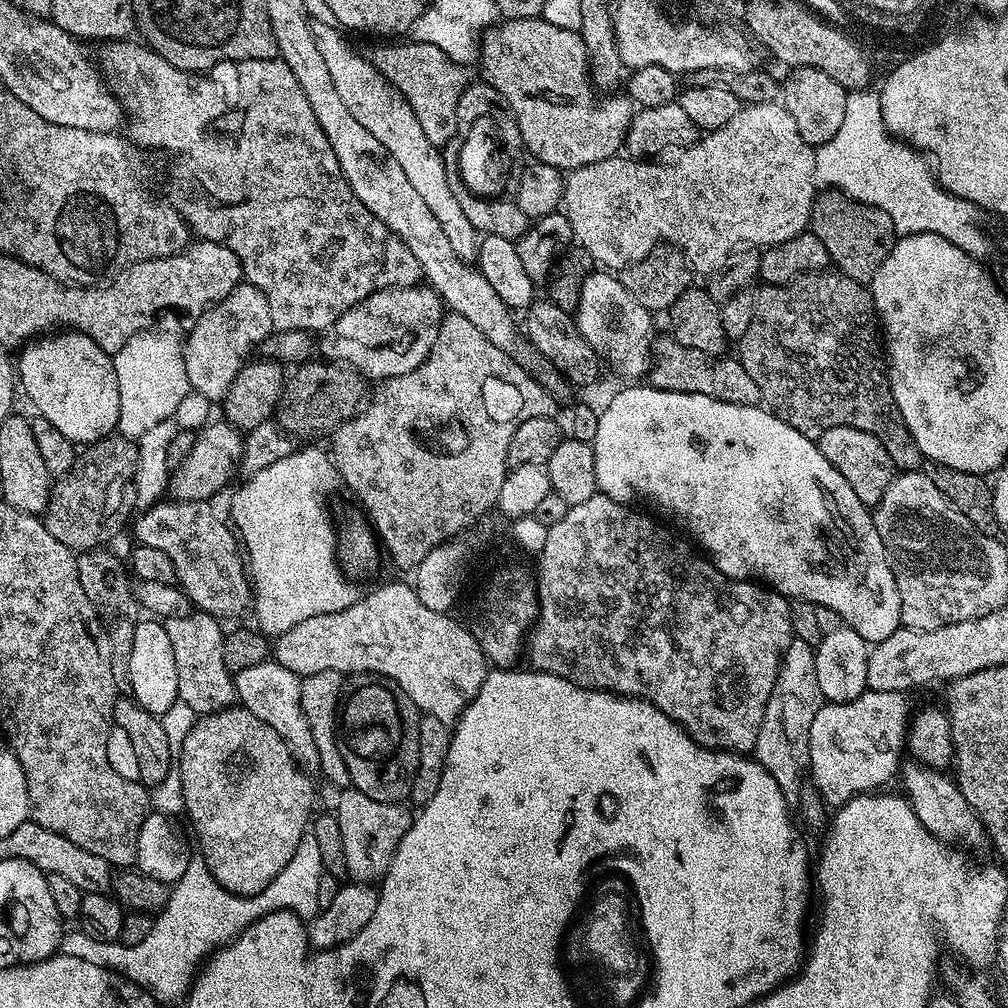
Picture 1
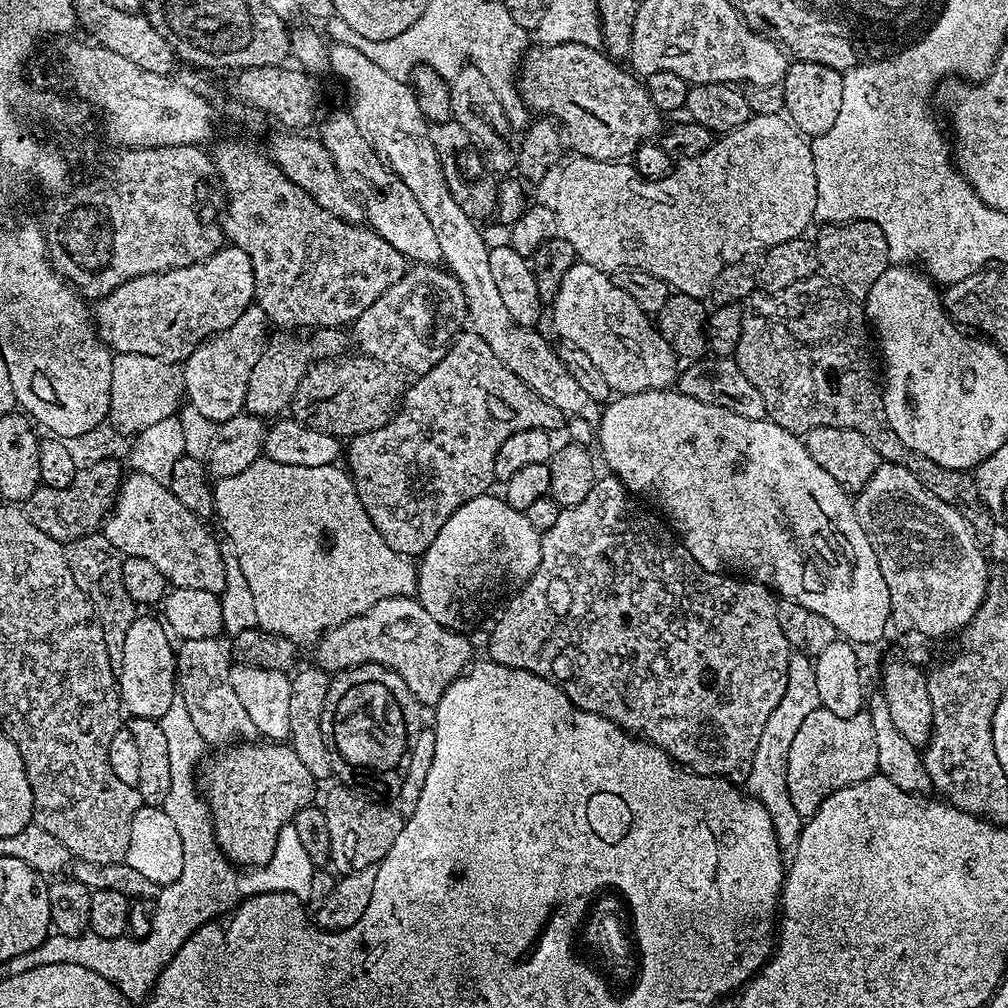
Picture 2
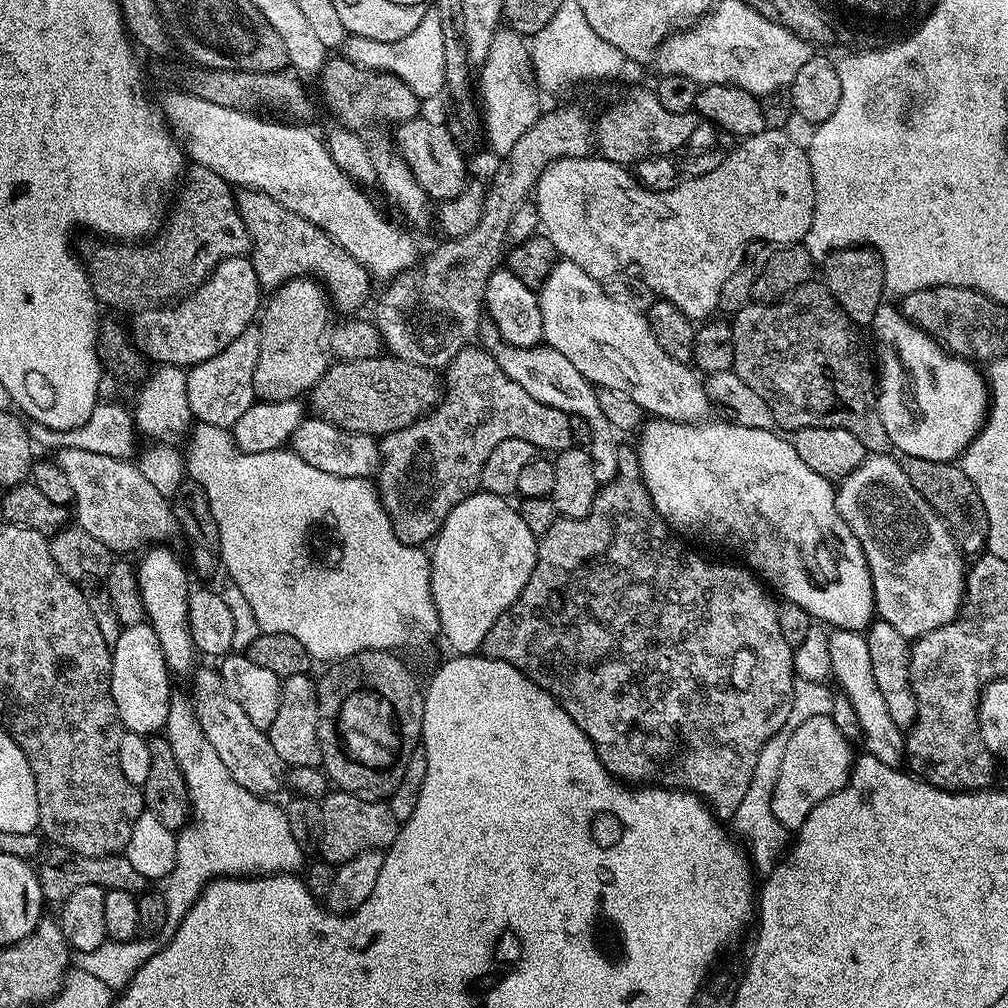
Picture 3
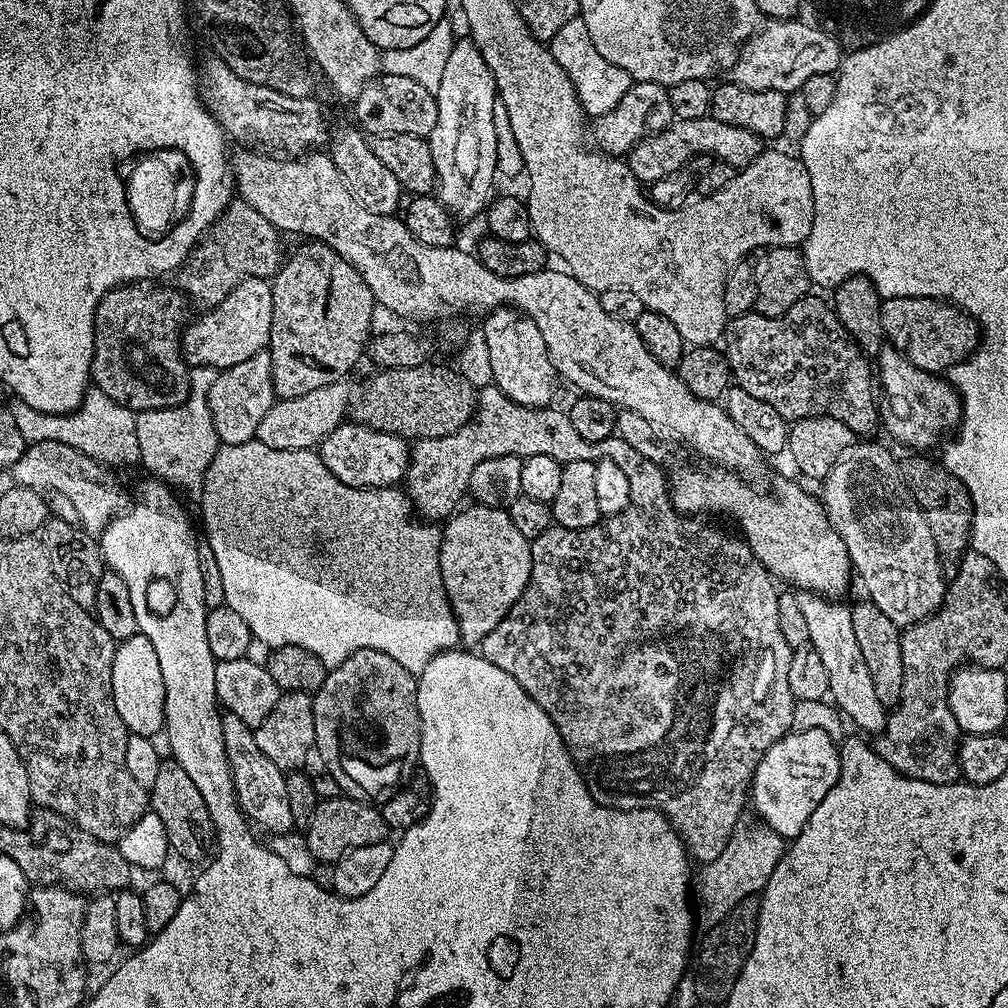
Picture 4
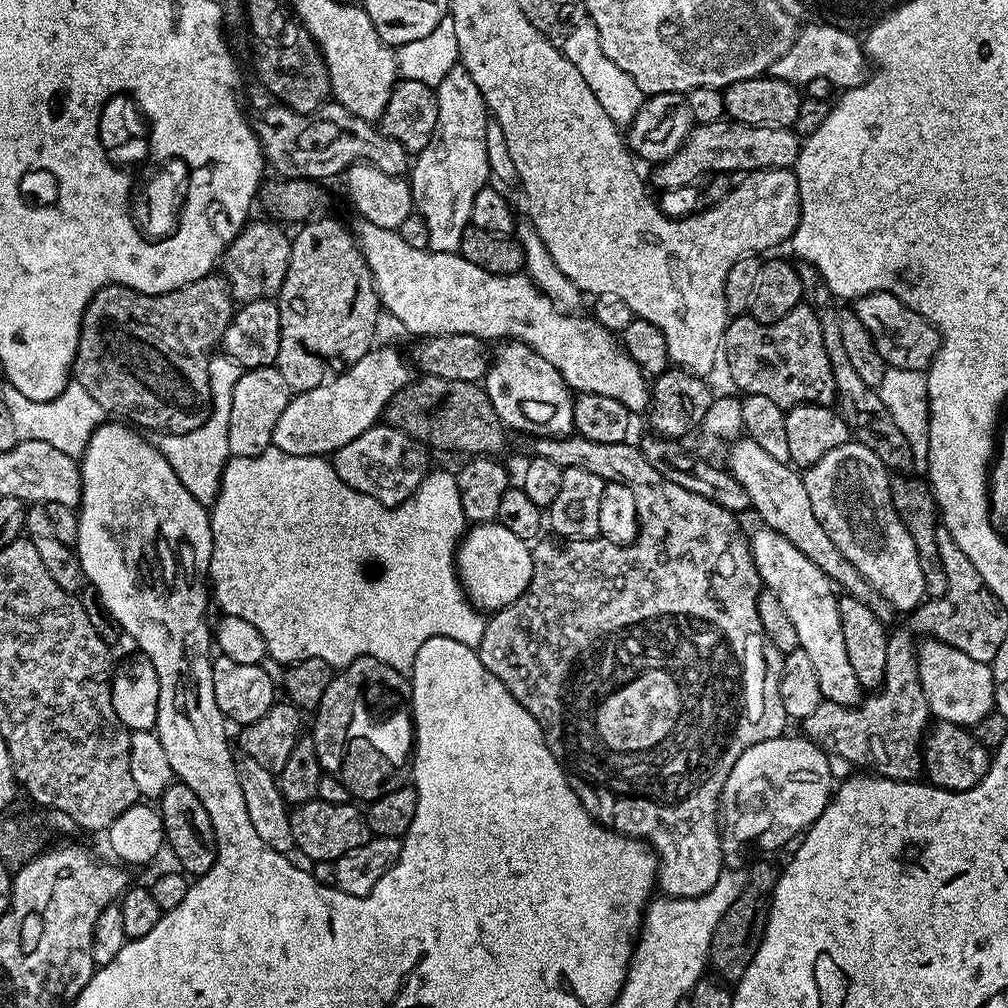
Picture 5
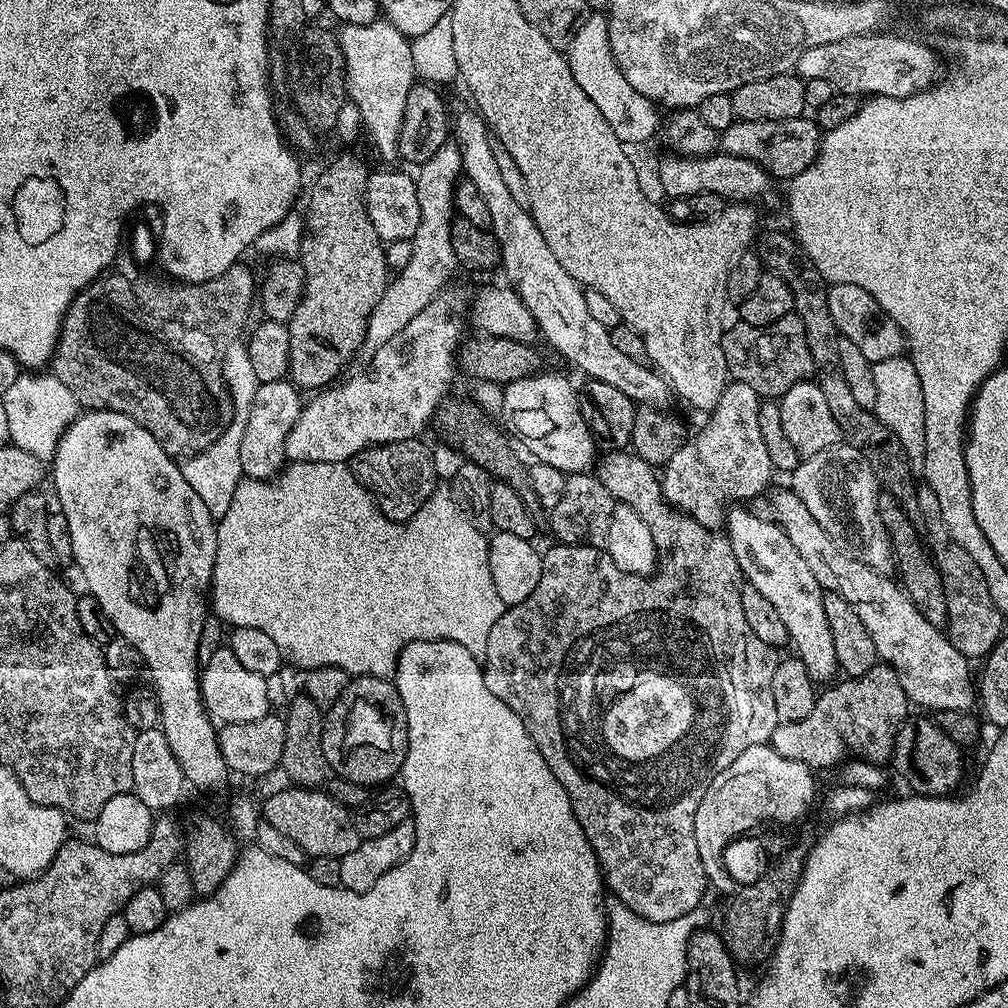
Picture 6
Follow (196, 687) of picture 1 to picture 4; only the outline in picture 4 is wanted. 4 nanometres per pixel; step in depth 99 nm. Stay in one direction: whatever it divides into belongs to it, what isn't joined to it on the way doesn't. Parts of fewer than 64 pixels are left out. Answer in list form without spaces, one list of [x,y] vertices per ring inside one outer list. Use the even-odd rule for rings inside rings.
[[[228,714],[222,719],[222,738],[226,742],[226,758],[236,787],[236,797],[244,815],[253,825],[265,828],[268,832],[293,831],[294,825],[290,814],[290,794],[286,790],[286,773],[274,766],[266,754],[262,754],[256,741],[253,725],[242,722],[242,718]]]

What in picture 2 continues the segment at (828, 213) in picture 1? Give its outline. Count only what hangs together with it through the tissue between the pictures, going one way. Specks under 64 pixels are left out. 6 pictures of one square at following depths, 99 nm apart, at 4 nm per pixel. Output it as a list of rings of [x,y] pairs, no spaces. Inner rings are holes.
[[[869,220],[824,226],[820,237],[814,240],[814,247],[819,260],[819,271],[853,298],[867,297],[870,286],[874,286],[874,282],[878,282],[881,274],[890,267],[886,234],[882,234],[880,227],[871,224]]]

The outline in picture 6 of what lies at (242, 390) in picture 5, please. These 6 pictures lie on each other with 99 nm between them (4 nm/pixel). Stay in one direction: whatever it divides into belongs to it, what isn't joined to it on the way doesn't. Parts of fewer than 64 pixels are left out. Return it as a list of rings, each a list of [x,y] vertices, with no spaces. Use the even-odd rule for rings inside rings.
[[[291,379],[259,383],[241,444],[241,470],[250,480],[271,480],[280,475],[286,464],[284,443],[300,417],[301,393]]]

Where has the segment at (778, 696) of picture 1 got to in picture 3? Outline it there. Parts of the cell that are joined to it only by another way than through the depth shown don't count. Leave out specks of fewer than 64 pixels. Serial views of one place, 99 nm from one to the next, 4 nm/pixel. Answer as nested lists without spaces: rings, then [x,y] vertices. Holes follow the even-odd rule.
[[[797,679],[794,684],[794,699],[792,709],[786,718],[783,728],[779,728],[762,746],[762,754],[758,754],[758,766],[754,766],[754,778],[750,778],[750,790],[742,797],[738,810],[732,815],[731,827],[736,827],[735,835],[741,836],[743,847],[746,849],[749,861],[754,865],[755,871],[761,874],[773,872],[777,864],[785,855],[790,844],[789,829],[784,828],[782,822],[775,817],[774,807],[771,806],[772,795],[778,786],[778,778],[782,771],[782,760],[785,757],[787,743],[790,742],[791,734],[802,722],[815,715],[832,715],[833,689],[828,689],[827,683],[818,681],[804,681]],[[785,847],[785,848],[784,848]]]

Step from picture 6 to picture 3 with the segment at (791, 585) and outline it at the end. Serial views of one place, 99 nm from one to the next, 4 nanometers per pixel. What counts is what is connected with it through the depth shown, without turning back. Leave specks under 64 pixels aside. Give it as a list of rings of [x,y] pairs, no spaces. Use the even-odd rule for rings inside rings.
[[[842,628],[831,633],[829,644],[831,675],[840,683],[839,691],[848,697],[850,706],[854,706],[856,726],[859,735],[864,735],[867,755],[878,758],[883,764],[899,765],[905,759],[906,736],[890,718],[886,701],[878,690],[878,682],[874,679],[874,669],[870,663],[870,646],[866,646],[866,635]]]

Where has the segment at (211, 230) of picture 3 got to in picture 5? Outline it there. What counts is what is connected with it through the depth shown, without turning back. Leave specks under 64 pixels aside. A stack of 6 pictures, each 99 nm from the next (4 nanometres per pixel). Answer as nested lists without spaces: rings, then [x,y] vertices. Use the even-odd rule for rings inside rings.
[[[255,220],[245,224],[222,257],[222,272],[236,302],[279,297],[286,270],[290,266],[292,242],[289,233],[284,233],[279,223],[267,224],[264,220]]]

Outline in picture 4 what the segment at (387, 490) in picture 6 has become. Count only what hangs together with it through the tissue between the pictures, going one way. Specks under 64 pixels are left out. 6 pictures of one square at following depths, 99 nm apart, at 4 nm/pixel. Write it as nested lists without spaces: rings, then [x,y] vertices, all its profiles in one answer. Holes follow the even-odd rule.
[[[357,422],[339,424],[318,445],[318,451],[330,474],[334,474],[338,482],[346,482],[346,486],[390,488],[399,485],[408,475],[409,441],[394,433],[370,429],[366,424]]]

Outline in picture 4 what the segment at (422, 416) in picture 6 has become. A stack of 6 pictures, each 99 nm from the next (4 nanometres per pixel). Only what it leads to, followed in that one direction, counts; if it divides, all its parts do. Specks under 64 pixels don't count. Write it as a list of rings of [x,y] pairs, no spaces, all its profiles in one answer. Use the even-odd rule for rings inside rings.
[[[337,382],[318,390],[310,390],[310,394],[302,394],[298,398],[277,399],[272,408],[266,410],[266,418],[262,418],[258,426],[256,439],[274,450],[315,449],[339,424],[345,423],[350,408],[346,385],[347,383]]]

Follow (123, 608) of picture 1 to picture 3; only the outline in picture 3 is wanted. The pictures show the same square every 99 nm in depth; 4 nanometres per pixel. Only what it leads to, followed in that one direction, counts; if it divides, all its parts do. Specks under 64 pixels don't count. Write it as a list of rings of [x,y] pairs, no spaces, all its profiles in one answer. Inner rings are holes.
[[[78,526],[63,527],[49,539],[48,545],[58,570],[62,570],[62,574],[70,578],[70,582],[74,582],[74,586],[78,586],[78,590],[86,598],[94,614],[94,622],[98,622],[98,630],[102,630],[102,638],[106,638],[110,646],[118,642],[122,625],[118,614],[114,614],[114,606],[110,602],[108,589],[108,575],[114,559],[113,552],[102,542],[98,542],[98,538],[86,534],[86,530]]]

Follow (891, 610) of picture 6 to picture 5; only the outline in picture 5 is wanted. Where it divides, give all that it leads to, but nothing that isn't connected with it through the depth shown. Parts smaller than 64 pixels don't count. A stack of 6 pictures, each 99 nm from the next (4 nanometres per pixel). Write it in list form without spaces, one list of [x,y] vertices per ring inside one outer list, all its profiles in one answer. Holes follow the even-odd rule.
[[[740,438],[731,447],[733,448],[728,452],[726,468],[731,472],[732,477],[746,489],[746,494],[750,494],[751,511],[757,512],[764,519],[761,520],[763,527],[773,528],[778,534],[782,534],[782,538],[794,542],[794,546],[798,546],[798,550],[802,550],[802,554],[806,554],[806,558],[810,558],[810,562],[814,562],[814,566],[818,566],[818,570],[827,574],[833,584],[843,589],[847,595],[871,605],[877,599],[876,591],[863,580],[854,565],[841,554],[838,546],[834,546],[834,542],[830,542],[826,530],[822,530],[822,522],[818,522],[818,518],[814,518],[814,510],[810,507],[810,494],[806,494],[803,475],[791,463],[783,464],[778,462],[778,458],[766,454],[766,450],[762,450],[762,446],[758,446],[758,442],[753,440]],[[924,638],[921,641],[916,652],[916,669],[929,713],[937,721],[945,720],[961,726],[981,722],[996,706],[992,665],[978,662],[970,658],[970,654],[962,654],[962,650],[954,650],[954,646],[940,640]]]

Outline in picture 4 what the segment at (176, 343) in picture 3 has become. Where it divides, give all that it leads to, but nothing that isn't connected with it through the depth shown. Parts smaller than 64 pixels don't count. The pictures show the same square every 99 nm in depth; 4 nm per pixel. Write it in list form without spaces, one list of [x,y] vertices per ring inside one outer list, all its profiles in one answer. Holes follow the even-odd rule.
[[[249,276],[221,304],[215,304],[185,327],[180,338],[180,350],[185,364],[223,370],[244,362],[265,351],[270,342],[270,326],[274,314],[272,285],[263,276]],[[196,320],[196,321],[195,321]]]

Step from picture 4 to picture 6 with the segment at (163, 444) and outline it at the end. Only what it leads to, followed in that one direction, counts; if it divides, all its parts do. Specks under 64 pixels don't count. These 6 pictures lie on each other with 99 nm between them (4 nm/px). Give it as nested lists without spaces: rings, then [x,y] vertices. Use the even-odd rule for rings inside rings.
[[[243,339],[235,340],[227,347],[227,352],[224,355],[224,381],[229,394],[231,394],[233,408],[231,422],[207,450],[189,456],[181,463],[184,479],[198,498],[206,504],[206,508],[215,520],[225,516],[230,508],[231,499],[234,498],[234,490],[244,476],[241,470],[241,444],[246,432],[246,425],[250,422],[251,407],[259,384],[247,343]]]

